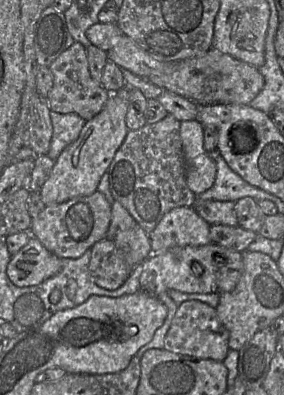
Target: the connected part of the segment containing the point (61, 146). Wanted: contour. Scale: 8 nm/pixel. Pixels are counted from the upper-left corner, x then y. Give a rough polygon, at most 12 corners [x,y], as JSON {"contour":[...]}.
{"contour":[[50,112],[53,133],[46,155],[55,161],[78,139],[86,120]]}

